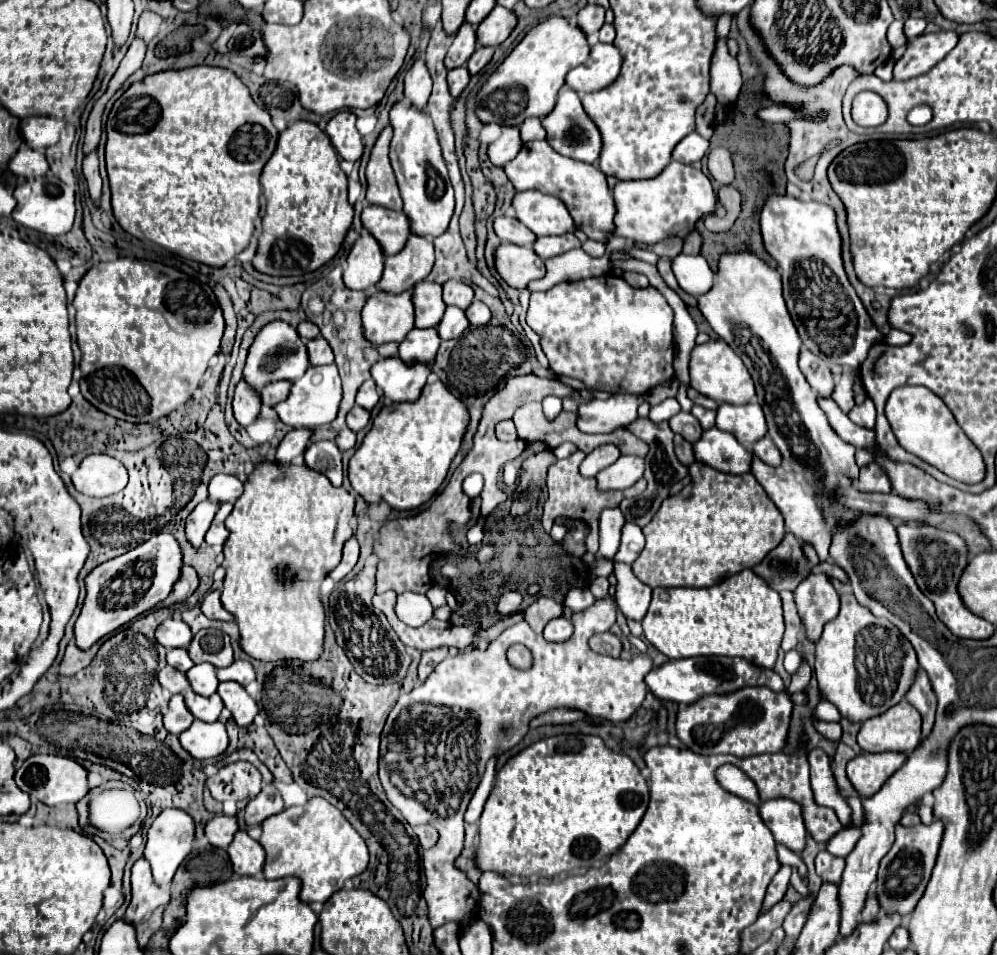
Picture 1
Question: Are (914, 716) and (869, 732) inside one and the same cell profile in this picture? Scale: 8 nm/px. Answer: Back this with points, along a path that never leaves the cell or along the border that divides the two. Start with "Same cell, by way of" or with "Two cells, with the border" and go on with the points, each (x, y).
Same cell, by way of (887, 738), (881, 742)

